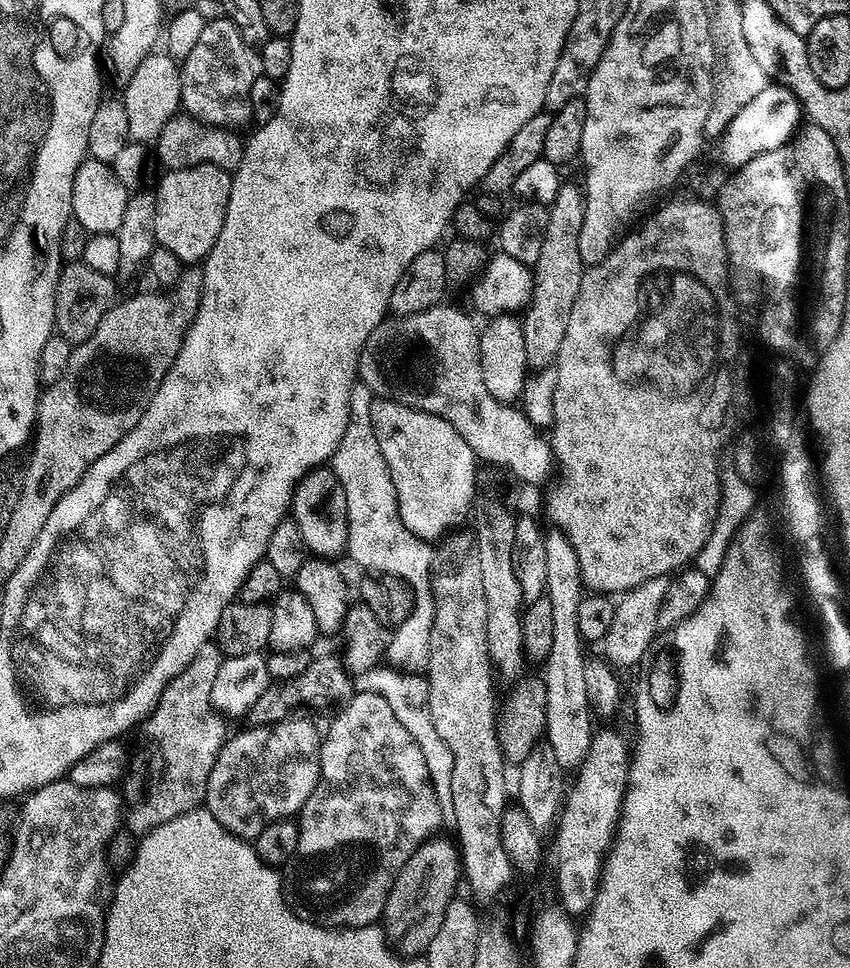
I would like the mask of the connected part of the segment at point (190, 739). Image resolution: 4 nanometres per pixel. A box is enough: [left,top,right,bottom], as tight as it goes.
[142,643,226,819]

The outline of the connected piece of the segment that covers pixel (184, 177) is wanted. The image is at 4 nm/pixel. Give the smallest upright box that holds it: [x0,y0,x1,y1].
[154,165,232,266]

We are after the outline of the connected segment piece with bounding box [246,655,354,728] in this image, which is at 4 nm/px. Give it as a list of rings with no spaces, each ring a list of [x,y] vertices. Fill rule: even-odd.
[[[324,656],[321,660],[313,659],[306,670],[289,680],[269,683],[268,689],[260,695],[258,702],[250,706],[246,717],[247,723],[254,728],[265,728],[268,724],[277,724],[283,720],[291,720],[303,708],[312,712],[328,712],[332,714],[347,701],[353,693],[353,681],[343,672],[339,657]]]

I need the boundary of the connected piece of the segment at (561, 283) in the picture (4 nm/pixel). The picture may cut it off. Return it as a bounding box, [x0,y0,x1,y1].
[522,183,584,369]

